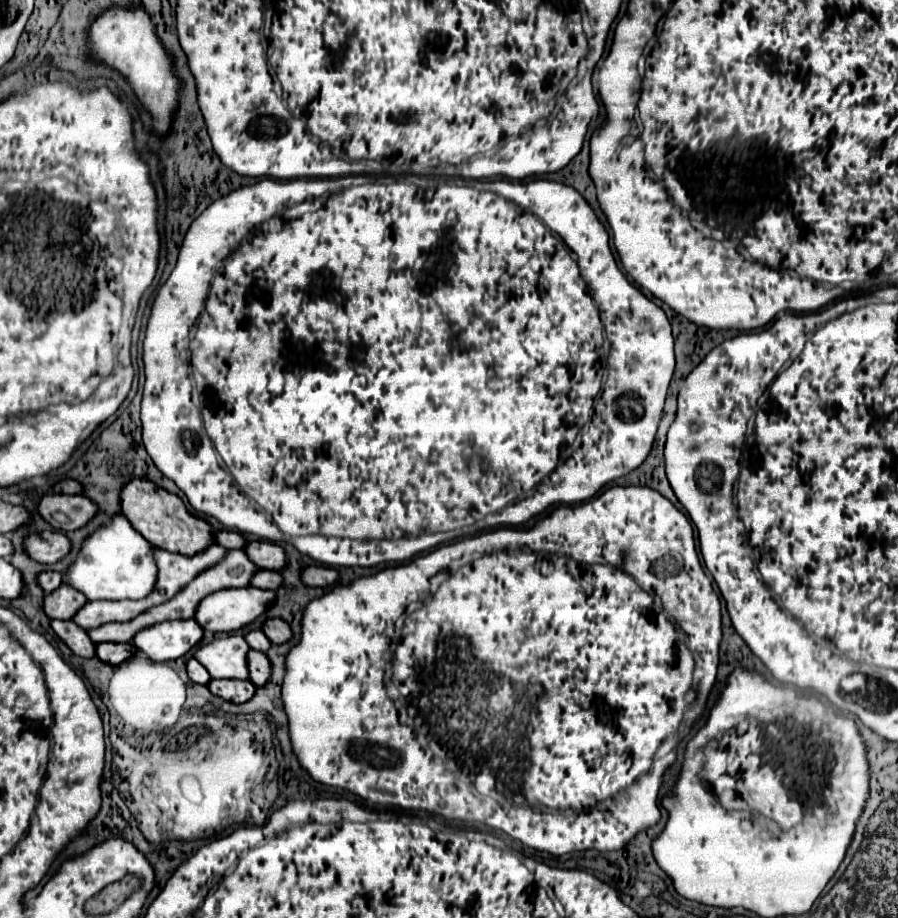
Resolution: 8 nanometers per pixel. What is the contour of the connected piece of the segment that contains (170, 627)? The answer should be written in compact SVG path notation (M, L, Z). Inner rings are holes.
M176 620L160 622L158 626L138 632L132 644L154 662L168 662L188 654L202 638L204 630L196 620Z

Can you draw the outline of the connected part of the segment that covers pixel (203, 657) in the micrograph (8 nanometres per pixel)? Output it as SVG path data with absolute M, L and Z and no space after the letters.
M240 632L230 636L220 636L210 644L200 646L194 658L210 672L212 678L228 680L250 680L248 676L248 654L250 646Z

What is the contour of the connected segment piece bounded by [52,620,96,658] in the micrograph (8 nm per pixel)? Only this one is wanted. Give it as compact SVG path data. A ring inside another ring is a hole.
M52 620L52 628L76 656L82 656L82 658L96 656L96 644L90 640L88 632L82 630L72 620Z

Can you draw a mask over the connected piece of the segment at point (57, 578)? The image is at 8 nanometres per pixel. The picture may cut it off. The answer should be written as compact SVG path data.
M42 572L40 574L40 586L46 594L52 594L60 584L64 584L64 578L60 572Z

